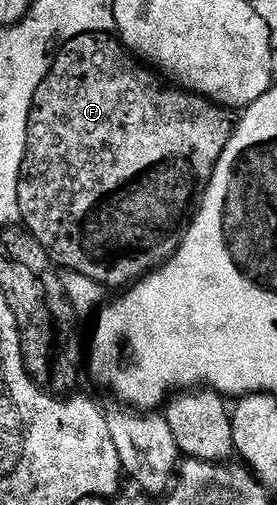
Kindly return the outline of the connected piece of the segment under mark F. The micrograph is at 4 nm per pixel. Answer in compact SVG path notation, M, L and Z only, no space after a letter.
M91 32L74 38L56 53L51 70L46 74L42 86L38 86L38 94L34 94L28 119L26 154L18 182L18 206L23 227L45 248L53 265L59 266L64 272L86 274L86 278L94 278L94 282L101 284L105 290L131 288L148 273L164 267L184 241L184 235L192 225L192 219L196 217L210 186L210 178L218 166L218 158L222 158L222 150L226 150L226 142L230 142L232 137L232 116L229 109L214 104L211 100L205 100L204 97L179 87L169 86L155 71L149 70L129 52L115 35Z

